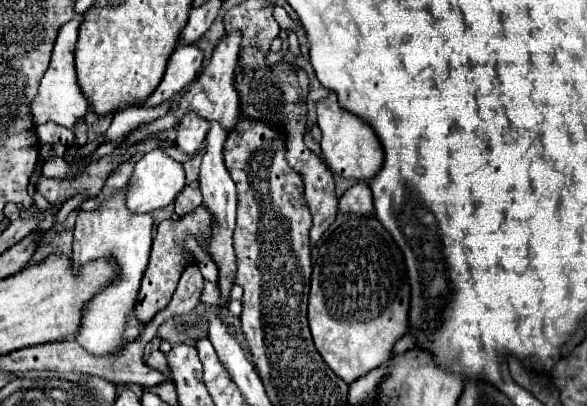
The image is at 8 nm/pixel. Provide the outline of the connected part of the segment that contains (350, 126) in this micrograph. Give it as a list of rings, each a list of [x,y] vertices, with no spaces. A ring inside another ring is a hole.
[[[329,93],[325,99],[317,101],[317,125],[323,133],[321,137],[321,153],[327,159],[331,171],[343,177],[353,177],[359,181],[369,181],[377,175],[383,165],[383,149],[371,127],[365,125],[359,117],[343,111],[337,105],[337,95]]]

